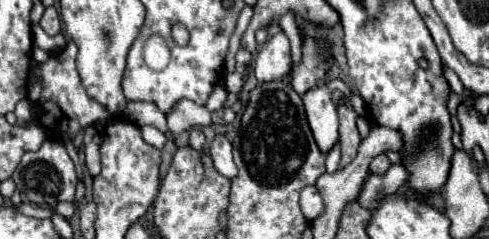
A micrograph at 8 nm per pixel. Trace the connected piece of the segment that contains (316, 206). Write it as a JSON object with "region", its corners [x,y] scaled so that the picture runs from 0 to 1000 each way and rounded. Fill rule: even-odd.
{"region":[[[636,774],[616,799],[616,883],[632,925],[648,916],[661,891],[661,833],[656,833],[648,782]]]}

